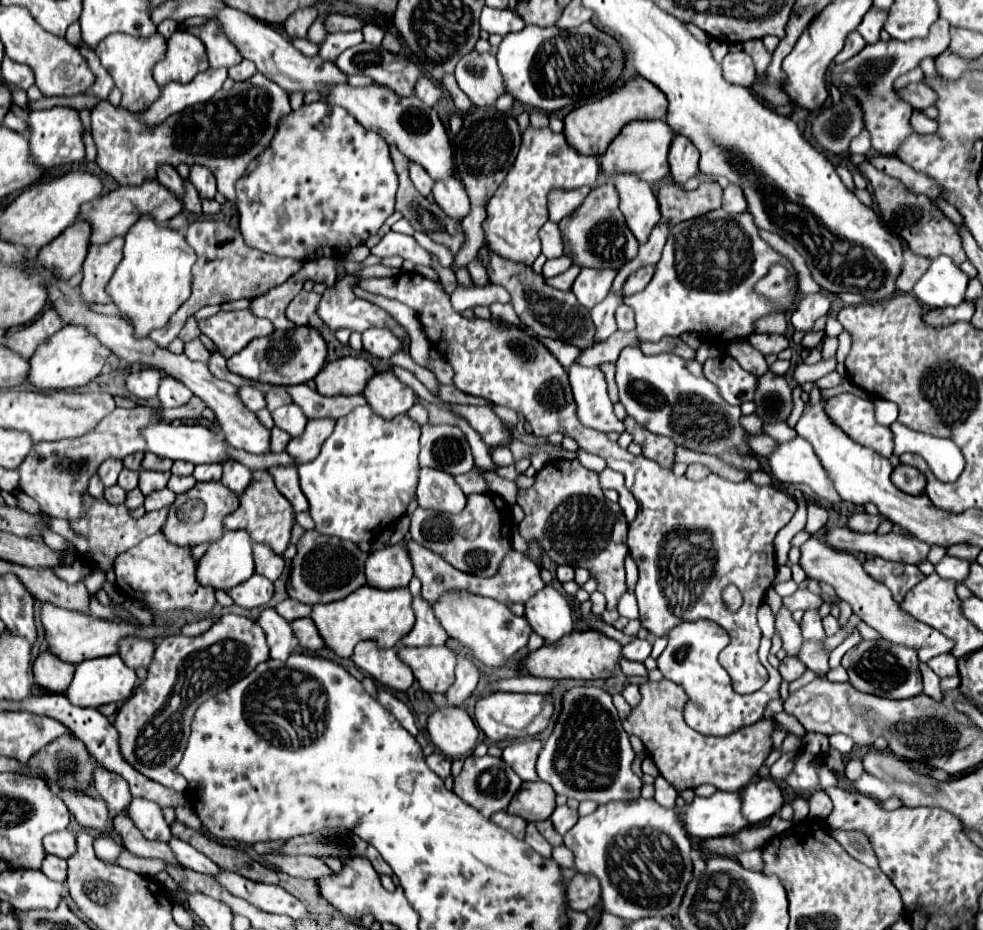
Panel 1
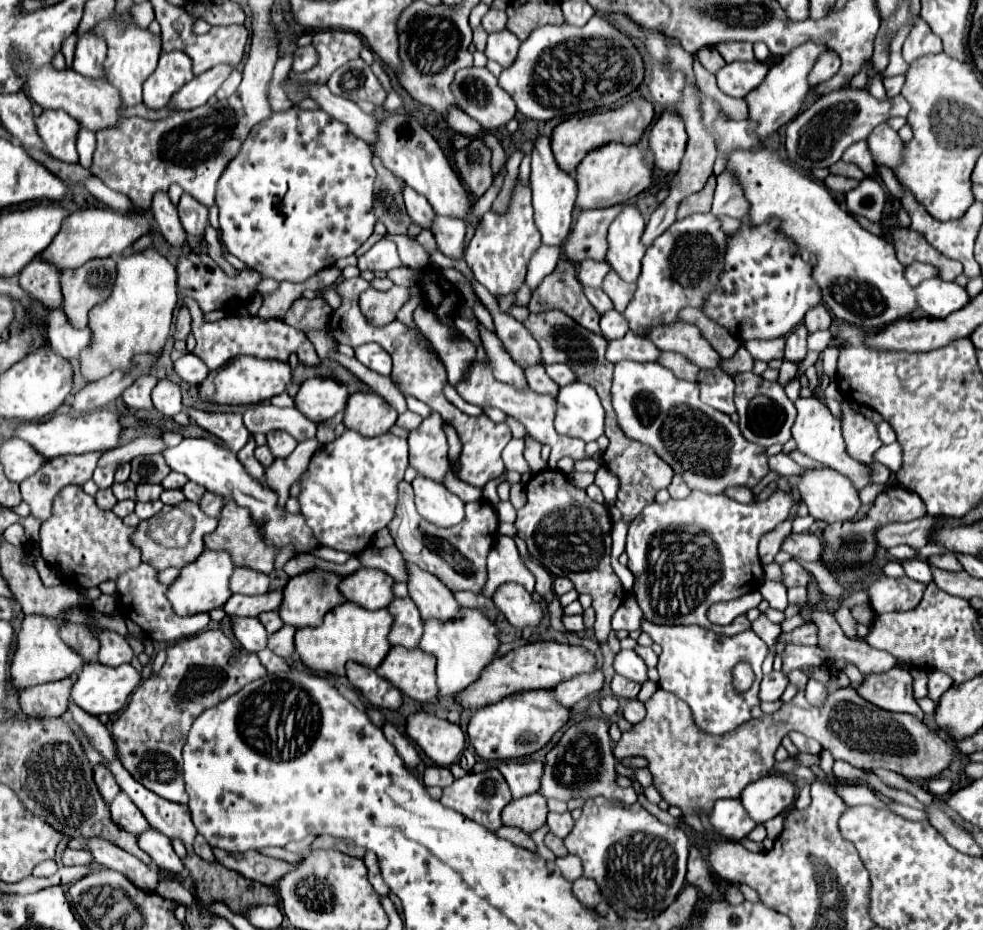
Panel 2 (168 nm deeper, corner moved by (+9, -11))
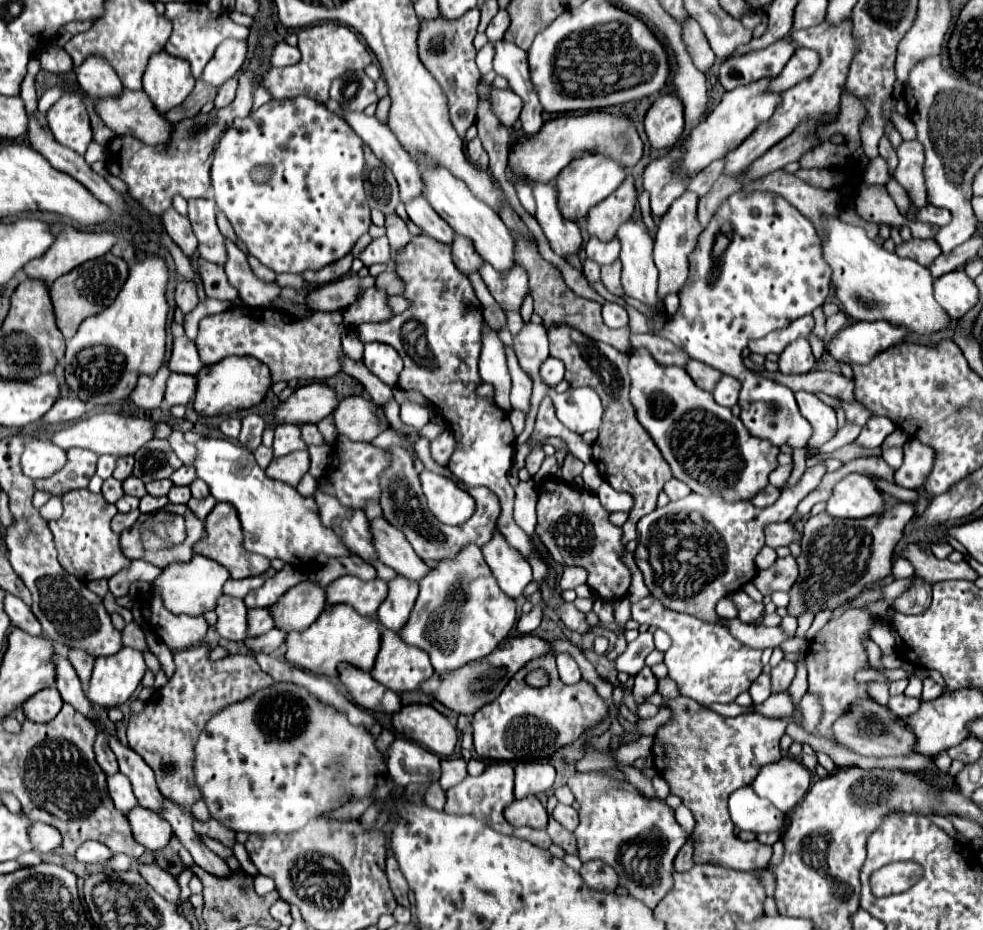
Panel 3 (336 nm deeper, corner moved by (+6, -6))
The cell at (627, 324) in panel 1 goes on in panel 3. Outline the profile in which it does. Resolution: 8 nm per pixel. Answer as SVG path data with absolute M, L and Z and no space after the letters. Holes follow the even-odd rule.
M608 302L602 306L602 318L610 328L628 326L628 312L624 306L620 306L616 302Z

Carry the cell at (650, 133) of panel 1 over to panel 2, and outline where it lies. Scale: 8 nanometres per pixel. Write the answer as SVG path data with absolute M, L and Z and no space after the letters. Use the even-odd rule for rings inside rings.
M609 143L601 149L591 151L577 165L577 171L575 171L575 179L577 179L577 207L575 209L583 211L583 209L611 207L617 203L625 203L631 197L645 191L651 183L651 171L643 163L643 155L645 155L645 147L641 143L633 147L627 147L621 143Z

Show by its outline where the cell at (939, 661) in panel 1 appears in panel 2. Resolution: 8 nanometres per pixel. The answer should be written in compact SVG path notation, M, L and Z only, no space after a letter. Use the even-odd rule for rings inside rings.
M931 671L929 673L929 693L927 697L933 699L933 701L939 701L939 697L953 685L953 681L941 673L941 671Z

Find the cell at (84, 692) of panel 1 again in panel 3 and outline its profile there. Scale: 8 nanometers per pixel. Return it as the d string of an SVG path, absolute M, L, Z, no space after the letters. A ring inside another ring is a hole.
M124 646L118 654L96 658L88 684L88 700L92 704L114 708L124 704L138 688L146 664L142 652Z

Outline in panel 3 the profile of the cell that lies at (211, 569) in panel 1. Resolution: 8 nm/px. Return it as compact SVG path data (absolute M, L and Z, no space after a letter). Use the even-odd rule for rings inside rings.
M196 554L190 562L166 566L162 576L154 580L154 586L160 588L164 604L166 604L166 608L170 612L188 614L188 616L200 616L204 612L216 608L218 598L224 594L222 586L224 586L224 582L228 578L230 578L230 574L222 564L218 564L218 562L214 562L214 560L206 558L206 556Z

